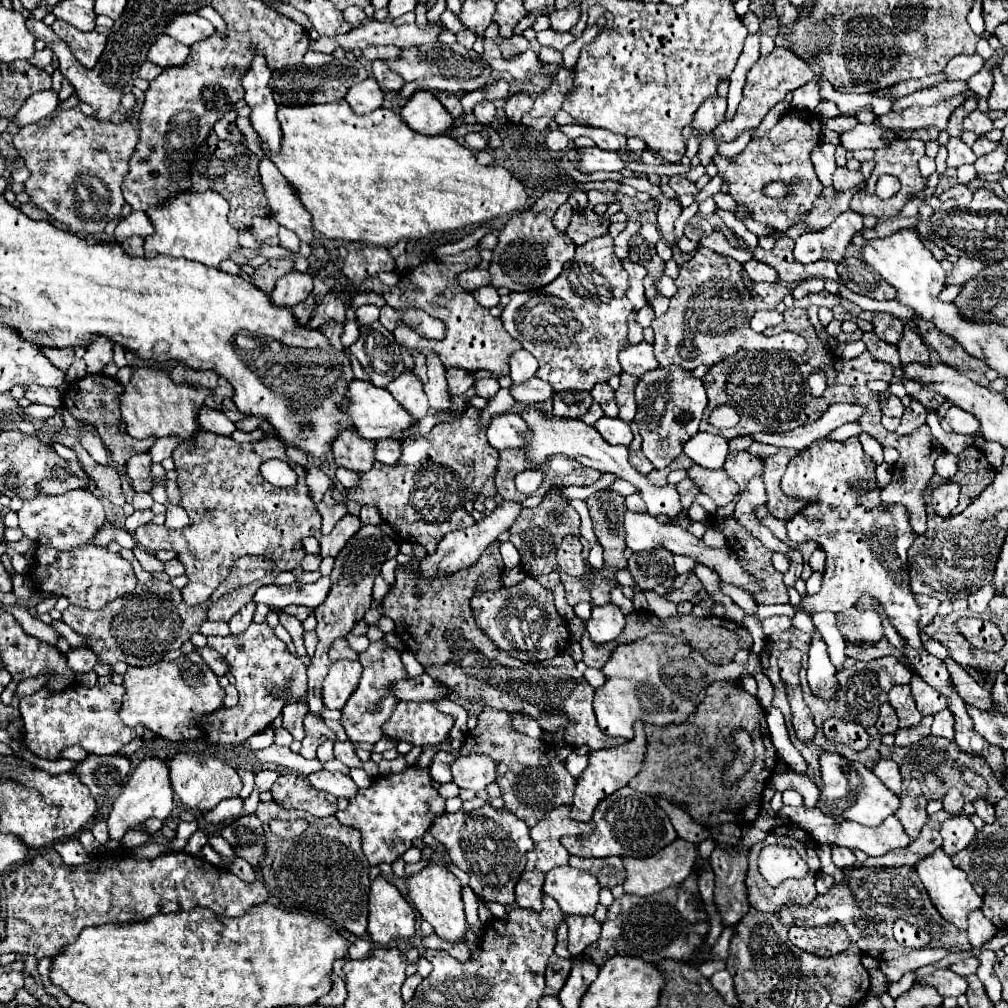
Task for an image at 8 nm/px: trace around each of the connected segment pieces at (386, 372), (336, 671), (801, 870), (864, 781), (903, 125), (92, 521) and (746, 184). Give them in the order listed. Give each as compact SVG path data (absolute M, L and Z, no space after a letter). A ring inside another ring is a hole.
M376 320L360 328L360 338L348 348L360 360L376 386L386 388L402 370L404 362L394 336Z
M336 660L330 664L328 676L322 684L322 696L328 708L342 708L350 694L356 690L362 676L362 664L358 660Z
M780 844L762 848L758 854L758 866L766 881L781 881L781 877L801 879L808 874L804 858L794 848Z
M822 750L820 756L820 800L818 800L818 810L834 820L846 818L846 820L854 820L862 826L878 826L884 822L886 816L894 814L898 810L898 796L894 792L890 792L882 780L864 764L860 762L852 762L836 752L828 752Z
M952 96L932 106L910 106L900 112L892 110L884 116L878 116L878 124L896 134L900 130L914 130L914 128L926 128L926 126L936 126L938 130L944 130L948 116L962 102L964 102L964 96Z
M70 490L62 496L36 496L26 500L18 510L18 518L24 536L36 544L58 550L74 550L88 544L88 540L102 528L106 514L102 502L90 490Z
M792 110L790 114L782 116L766 136L752 138L740 154L732 158L714 154L712 162L716 164L722 180L728 184L728 194L738 204L748 208L752 220L784 232L794 226L794 214L802 214L802 210L810 210L810 206L814 206L814 198L824 188L810 162L810 152L820 142L820 130L822 124L814 112ZM770 182L784 182L790 194L786 198L764 196L762 190Z

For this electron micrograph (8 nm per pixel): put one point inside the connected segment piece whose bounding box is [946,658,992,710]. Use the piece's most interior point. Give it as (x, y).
(972, 693)

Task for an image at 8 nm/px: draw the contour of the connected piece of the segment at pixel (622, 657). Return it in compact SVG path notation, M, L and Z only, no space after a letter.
M650 634L646 640L636 640L630 644L622 644L616 646L608 658L608 662L600 668L602 674L606 676L606 682L594 690L594 714L598 720L598 726L604 734L608 736L622 736L626 740L630 740L634 736L632 732L632 724L634 720L642 720L644 724L654 724L654 726L668 726L674 722L684 722L698 706L698 702L702 702L704 694L706 694L706 686L710 686L710 682L716 680L736 680L740 678L740 674L748 672L754 674L756 662L758 658L754 654L750 654L746 664L726 664L726 666L716 666L710 664L702 658L702 654L698 654L696 650L692 650L686 642L684 644L676 644L678 640L672 636L664 636L664 634Z

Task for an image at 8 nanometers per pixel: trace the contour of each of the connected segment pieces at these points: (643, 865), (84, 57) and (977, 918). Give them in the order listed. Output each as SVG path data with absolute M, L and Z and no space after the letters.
M678 838L674 840L670 846L662 848L658 854L650 856L650 858L632 858L632 856L626 856L622 858L622 864L624 864L624 870L626 870L626 876L624 876L624 892L628 894L640 894L640 896L650 896L650 894L656 894L656 892L662 892L670 886L678 886L686 880L686 876L692 872L692 866L694 866L694 860L696 860L696 848L694 844Z
M56 20L52 24L52 30L56 32L56 36L60 40L64 40L70 46L74 58L86 68L94 68L96 60L100 58L102 50L106 48L106 36L104 34L80 32L80 30L74 30L74 26L70 26L62 20Z
M974 910L968 916L968 938L972 948L982 946L990 938L994 938L994 934L996 934L996 926L982 914L982 910Z

